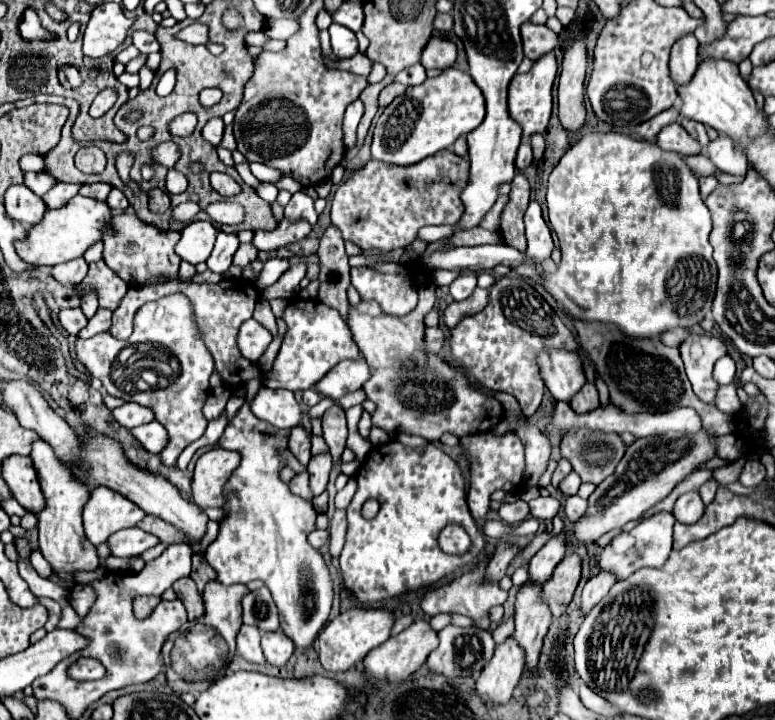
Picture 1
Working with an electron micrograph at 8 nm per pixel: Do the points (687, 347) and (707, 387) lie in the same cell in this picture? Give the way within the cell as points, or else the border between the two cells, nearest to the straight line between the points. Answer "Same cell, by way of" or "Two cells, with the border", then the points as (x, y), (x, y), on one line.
Same cell, by way of (687, 359)

